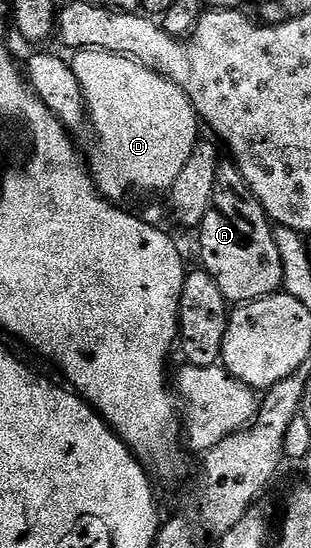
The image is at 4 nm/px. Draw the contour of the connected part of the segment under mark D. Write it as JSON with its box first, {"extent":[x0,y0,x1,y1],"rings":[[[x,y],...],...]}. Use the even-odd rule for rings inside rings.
{"extent":[70,49,198,203],"rings":[[[82,49],[73,52],[70,64],[88,104],[88,119],[91,132],[96,132],[96,146],[90,156],[92,180],[100,194],[113,203],[123,202],[123,197],[133,189],[136,193],[160,193],[171,190],[190,151],[194,151],[198,140],[195,107],[174,82],[167,81],[160,73],[141,65],[130,57],[119,57],[113,53],[101,53],[98,49]]]}

